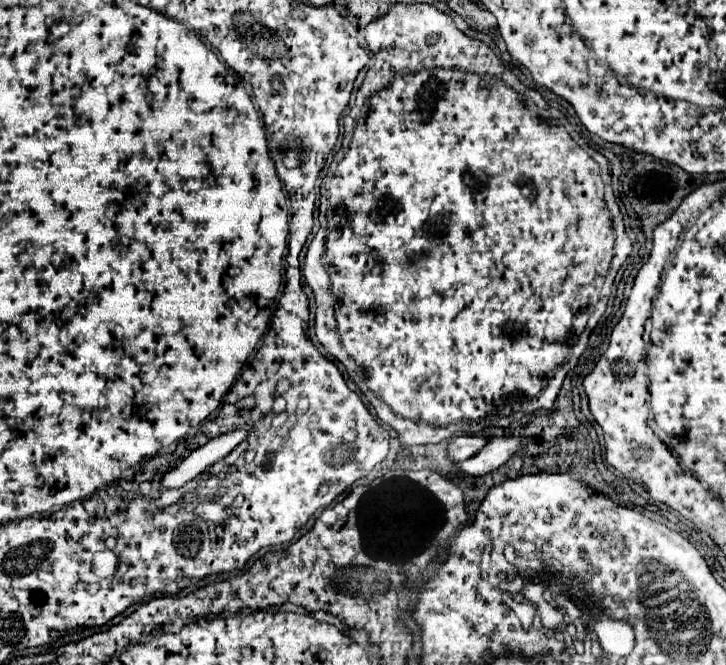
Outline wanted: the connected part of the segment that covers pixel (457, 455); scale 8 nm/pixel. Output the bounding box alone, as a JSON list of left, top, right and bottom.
[447,436,487,462]

